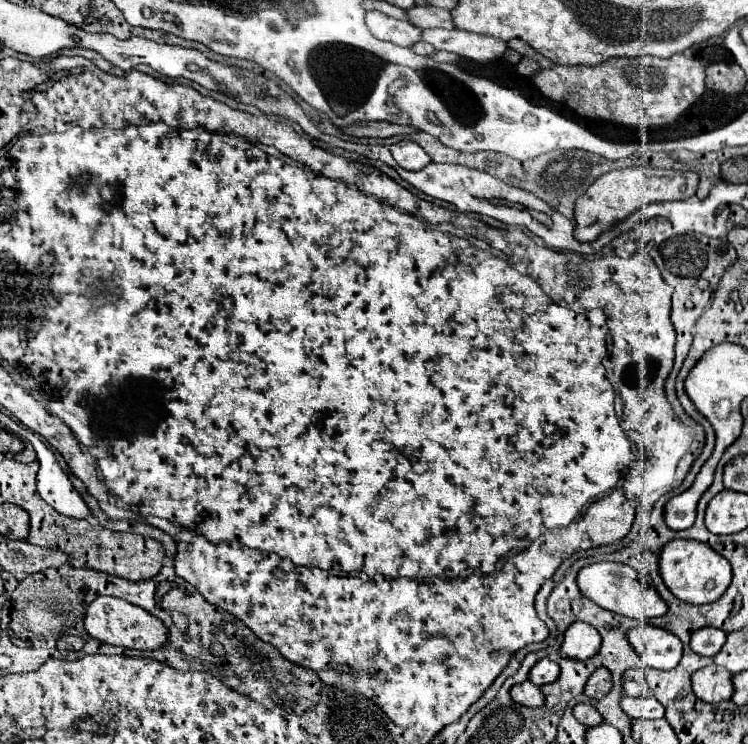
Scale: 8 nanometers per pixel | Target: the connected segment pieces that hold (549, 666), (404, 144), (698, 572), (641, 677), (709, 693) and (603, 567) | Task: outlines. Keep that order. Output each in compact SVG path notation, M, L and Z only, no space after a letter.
M540 659L532 667L532 671L530 671L530 681L534 685L542 687L542 685L548 685L548 683L556 681L558 675L560 675L560 667L558 667L556 661L552 661L552 659Z
M400 141L390 147L396 163L408 171L418 171L430 163L428 153L414 141Z
M674 539L668 545L664 545L660 553L660 575L666 587L672 591L672 595L678 597L680 601L692 603L692 605L698 605L698 603L706 605L706 603L718 601L724 595L724 591L730 587L732 567L722 555L718 555L706 543Z
M632 667L622 675L622 689L624 689L624 695L628 695L628 697L650 695L646 675L640 667Z
M704 667L692 675L692 689L706 703L720 703L732 697L732 673L724 667Z
M594 563L594 565L584 567L578 573L578 589L584 597L594 601L596 605L600 605L612 613L638 619L638 621L664 617L668 611L666 603L656 593L654 585L642 583L636 569L630 565L624 565L624 563Z

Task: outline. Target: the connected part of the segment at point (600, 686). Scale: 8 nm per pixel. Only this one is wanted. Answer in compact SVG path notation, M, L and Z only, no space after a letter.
M600 667L590 675L590 679L588 679L586 687L584 687L584 695L588 695L590 699L602 699L610 689L612 689L610 671Z

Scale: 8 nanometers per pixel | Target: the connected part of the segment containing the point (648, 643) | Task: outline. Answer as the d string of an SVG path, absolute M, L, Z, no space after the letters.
M638 625L628 631L628 641L640 659L654 669L674 669L682 659L682 643L666 629L654 625Z

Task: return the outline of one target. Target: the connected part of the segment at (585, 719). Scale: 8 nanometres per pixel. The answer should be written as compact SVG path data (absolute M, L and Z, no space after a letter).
M580 703L574 707L574 717L584 725L584 727L596 727L600 725L604 719L600 717L600 713L590 705L590 703Z

